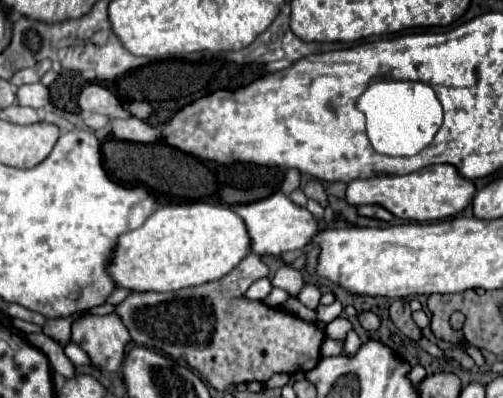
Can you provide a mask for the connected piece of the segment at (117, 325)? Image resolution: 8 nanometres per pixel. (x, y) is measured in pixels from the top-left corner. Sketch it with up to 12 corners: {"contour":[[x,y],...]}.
{"contour":[[114,313],[82,315],[72,341],[94,367],[118,371],[130,335]]}

